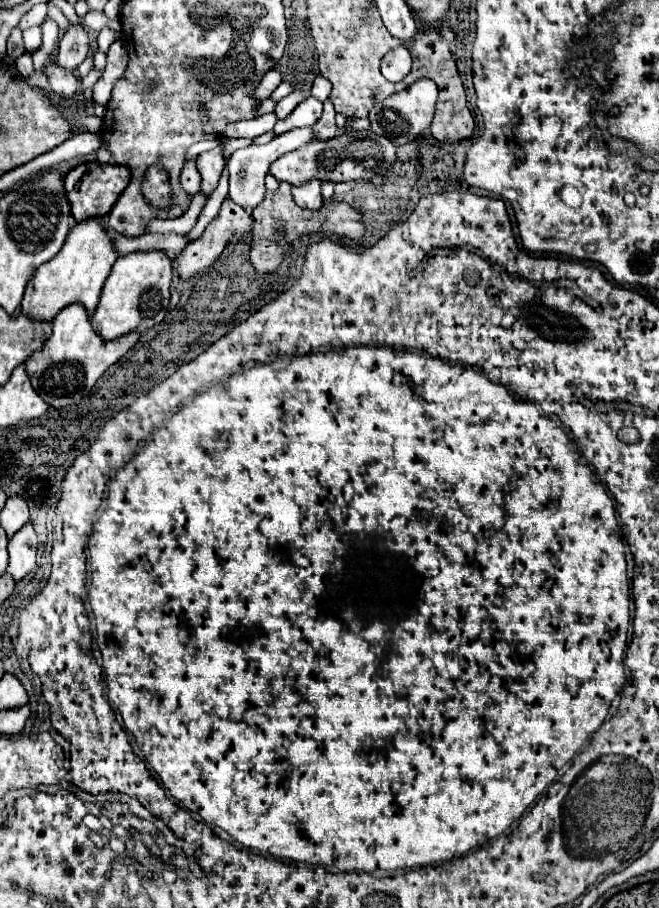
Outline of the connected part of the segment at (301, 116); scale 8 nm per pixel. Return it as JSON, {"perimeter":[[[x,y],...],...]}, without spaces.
{"perimeter":[[[308,96],[306,100],[302,100],[294,112],[290,116],[286,116],[284,120],[278,120],[276,126],[274,126],[274,132],[276,134],[282,134],[286,130],[294,130],[294,128],[306,128],[306,126],[312,126],[316,124],[316,120],[320,118],[322,114],[322,102]]]}

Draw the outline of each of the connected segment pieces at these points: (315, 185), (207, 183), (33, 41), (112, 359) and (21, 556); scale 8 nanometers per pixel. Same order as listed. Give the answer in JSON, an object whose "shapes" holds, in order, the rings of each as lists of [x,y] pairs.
{"shapes":[[[[310,180],[302,186],[292,186],[292,196],[294,202],[300,208],[310,208],[318,210],[322,206],[322,194],[320,194],[320,180]]],[[[216,146],[214,150],[210,152],[202,152],[198,156],[198,170],[202,174],[202,192],[210,194],[220,176],[222,176],[222,170],[224,170],[224,156],[222,156],[222,148]]],[[[32,26],[24,30],[24,46],[26,50],[36,50],[42,44],[42,34],[40,34],[40,26]]],[[[68,304],[52,320],[52,336],[40,352],[34,352],[24,362],[24,366],[42,400],[52,408],[64,408],[68,404],[78,404],[88,396],[88,390],[92,390],[96,380],[138,342],[138,336],[140,332],[130,332],[130,336],[120,336],[118,340],[102,340],[102,336],[94,332],[86,308],[82,308],[82,304]]],[[[32,522],[24,524],[10,540],[8,540],[8,552],[10,552],[10,564],[8,574],[18,582],[22,580],[36,564],[36,532]]]]}

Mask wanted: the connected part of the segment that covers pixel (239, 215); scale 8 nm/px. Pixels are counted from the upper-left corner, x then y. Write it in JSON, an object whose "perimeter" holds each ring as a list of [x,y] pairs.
{"perimeter":[[[230,198],[222,202],[222,212],[206,226],[202,236],[190,242],[182,254],[174,260],[174,268],[180,278],[190,278],[196,272],[204,272],[214,264],[214,260],[222,254],[222,248],[232,240],[234,234],[246,234],[254,226],[252,216],[248,216],[238,204]]]}

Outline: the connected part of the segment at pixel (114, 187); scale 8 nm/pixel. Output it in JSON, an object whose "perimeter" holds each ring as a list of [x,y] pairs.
{"perimeter":[[[90,162],[90,164],[80,164],[80,166],[72,168],[66,174],[66,196],[70,200],[72,216],[76,218],[76,222],[106,216],[110,212],[110,208],[116,204],[118,196],[124,192],[128,182],[130,182],[130,168],[126,168],[126,166]]]}

